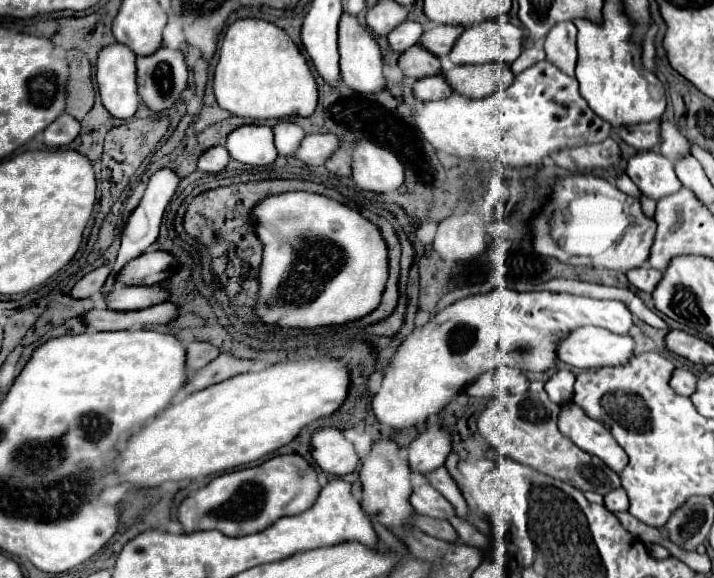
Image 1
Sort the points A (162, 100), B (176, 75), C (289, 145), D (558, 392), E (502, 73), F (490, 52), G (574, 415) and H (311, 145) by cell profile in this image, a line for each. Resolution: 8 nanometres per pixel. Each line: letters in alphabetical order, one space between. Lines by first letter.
A B
C
D
E
F
G
H

